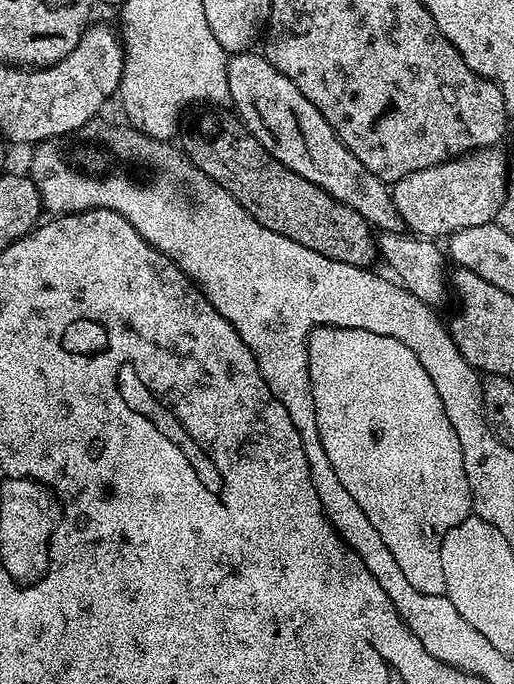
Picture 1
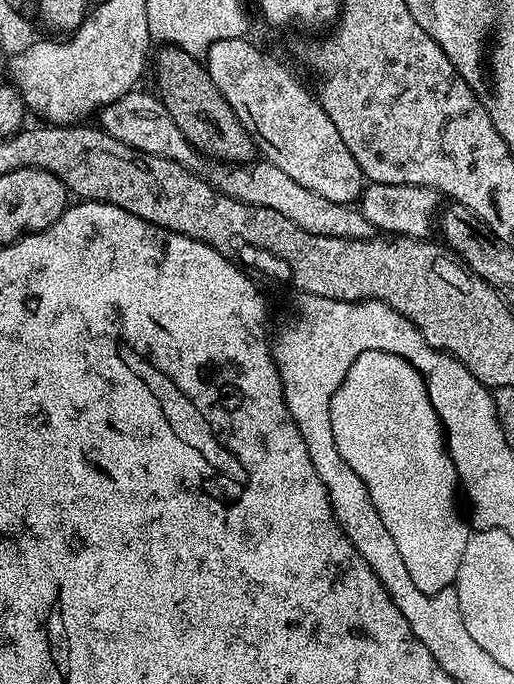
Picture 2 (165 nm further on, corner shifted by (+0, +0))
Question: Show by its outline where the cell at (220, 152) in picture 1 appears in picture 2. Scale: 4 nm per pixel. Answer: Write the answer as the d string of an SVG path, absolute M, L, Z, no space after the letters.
M173 44L157 47L150 60L150 72L156 75L155 95L159 96L166 114L174 118L174 126L182 132L188 144L193 144L205 156L230 164L247 164L253 159L254 145L250 134L238 122L238 114L222 98L222 90L214 86L207 67Z

